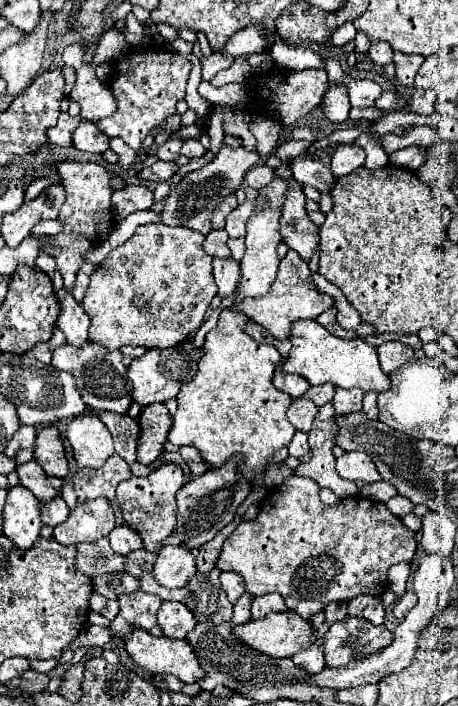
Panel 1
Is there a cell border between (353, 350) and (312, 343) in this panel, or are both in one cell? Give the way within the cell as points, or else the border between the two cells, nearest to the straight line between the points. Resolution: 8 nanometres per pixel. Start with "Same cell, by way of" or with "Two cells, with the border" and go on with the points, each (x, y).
Same cell, by way of (331, 354)

